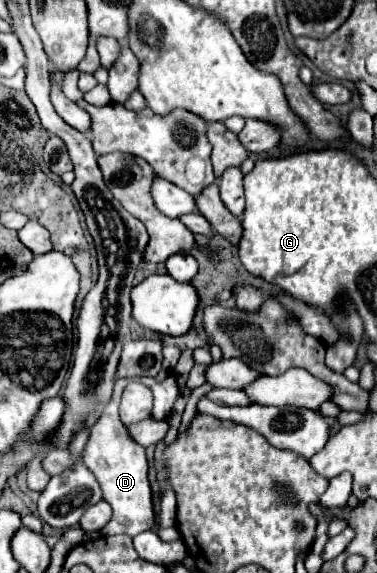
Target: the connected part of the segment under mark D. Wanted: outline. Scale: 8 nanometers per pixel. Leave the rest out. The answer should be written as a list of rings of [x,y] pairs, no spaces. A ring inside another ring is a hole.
[[[121,378],[115,382],[113,396],[109,404],[103,408],[101,418],[91,426],[91,436],[89,442],[83,450],[81,462],[95,474],[99,480],[103,500],[113,508],[113,516],[107,522],[105,528],[101,528],[101,534],[111,536],[111,534],[127,534],[127,536],[137,536],[139,532],[145,532],[153,526],[153,502],[151,502],[151,488],[147,480],[147,458],[145,458],[145,448],[135,444],[129,434],[125,424],[121,424],[119,418],[119,400],[123,388],[131,380]]]

